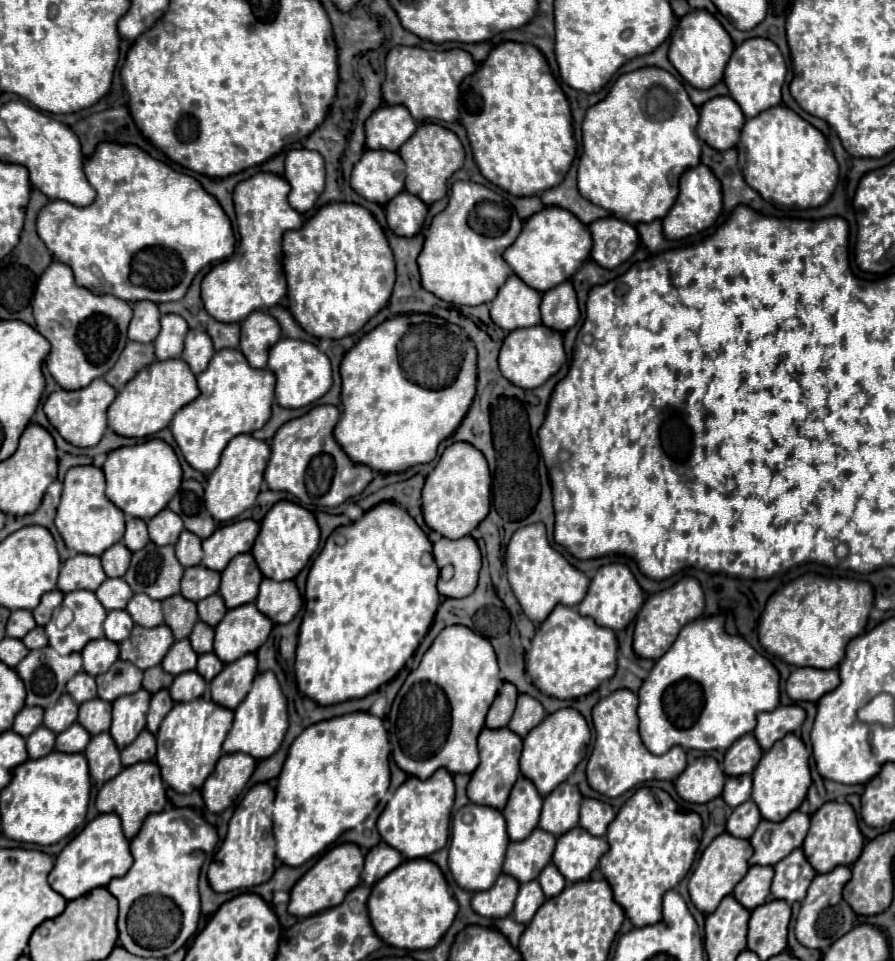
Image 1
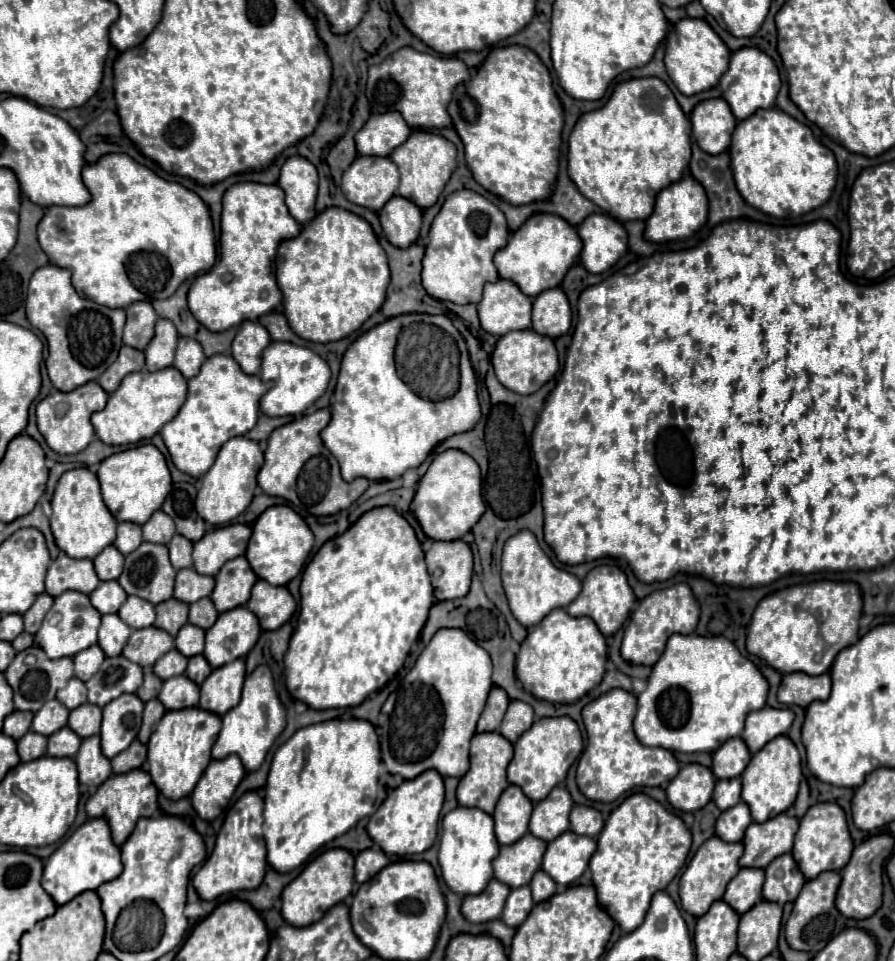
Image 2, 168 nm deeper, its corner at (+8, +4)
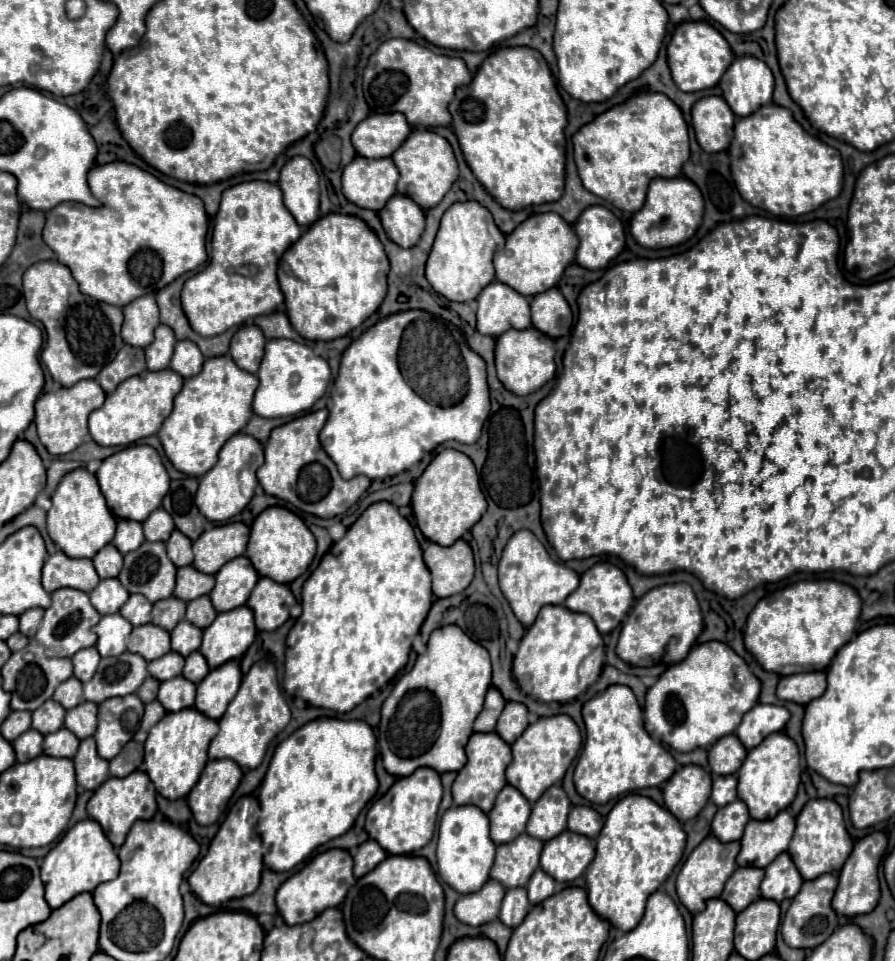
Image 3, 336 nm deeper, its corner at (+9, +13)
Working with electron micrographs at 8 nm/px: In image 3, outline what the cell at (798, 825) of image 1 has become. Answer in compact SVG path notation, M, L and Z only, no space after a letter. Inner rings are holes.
M786 810L778 812L778 816L772 820L750 820L740 840L742 848L736 858L736 864L766 868L778 854L788 850L792 834L794 818Z

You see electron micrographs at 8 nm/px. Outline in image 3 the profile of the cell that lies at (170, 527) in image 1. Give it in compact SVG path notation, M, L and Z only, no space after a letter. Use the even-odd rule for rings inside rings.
M164 508L154 510L144 522L144 536L148 542L166 542L172 530L174 530L174 520Z

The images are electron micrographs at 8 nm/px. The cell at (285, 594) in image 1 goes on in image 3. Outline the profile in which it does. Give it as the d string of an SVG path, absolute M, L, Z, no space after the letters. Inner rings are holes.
M260 578L246 604L254 612L256 628L272 632L290 618L290 608L296 604L296 598L286 584Z

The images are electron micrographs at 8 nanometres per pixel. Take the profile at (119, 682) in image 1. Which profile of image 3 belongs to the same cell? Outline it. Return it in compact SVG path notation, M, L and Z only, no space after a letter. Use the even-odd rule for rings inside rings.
M124 652L116 658L102 658L94 678L84 684L84 698L102 704L114 696L128 696L134 694L146 678L148 670L142 656Z

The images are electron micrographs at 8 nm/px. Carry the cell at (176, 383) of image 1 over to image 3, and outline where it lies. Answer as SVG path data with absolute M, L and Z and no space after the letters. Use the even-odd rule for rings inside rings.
M166 368L162 372L142 372L124 380L112 394L106 396L102 408L94 410L88 418L88 430L96 444L100 446L128 446L140 438L152 436L160 430L164 418L172 412L172 402L182 390L182 376Z

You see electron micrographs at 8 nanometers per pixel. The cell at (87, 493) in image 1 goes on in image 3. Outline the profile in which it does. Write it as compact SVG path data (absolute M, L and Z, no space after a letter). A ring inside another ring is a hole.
M86 468L68 472L52 494L52 508L48 510L48 534L56 546L70 558L94 558L100 548L112 542L114 532L116 518L106 506L96 476Z

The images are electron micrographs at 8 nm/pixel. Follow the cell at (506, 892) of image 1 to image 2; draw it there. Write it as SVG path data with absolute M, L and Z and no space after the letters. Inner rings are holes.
M491 879L487 889L479 895L471 895L463 899L463 907L461 913L465 915L467 921L471 923L485 923L485 921L493 921L499 919L503 905L507 901L507 893L511 889L507 885L503 885L497 879Z

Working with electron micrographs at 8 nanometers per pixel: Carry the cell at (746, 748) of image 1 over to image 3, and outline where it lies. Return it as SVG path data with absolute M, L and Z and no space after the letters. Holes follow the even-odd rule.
M730 734L718 740L708 750L708 758L710 758L710 770L714 774L718 776L736 774L738 768L742 766L742 760L746 758L746 748L742 748L742 742L734 734Z

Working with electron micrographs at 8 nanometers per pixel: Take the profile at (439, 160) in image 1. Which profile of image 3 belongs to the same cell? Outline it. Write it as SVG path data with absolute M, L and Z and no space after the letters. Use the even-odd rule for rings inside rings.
M414 128L406 144L402 144L398 152L394 152L392 160L400 172L398 194L412 198L422 210L434 208L458 178L458 164L456 164L452 146L448 144L446 138L426 128Z

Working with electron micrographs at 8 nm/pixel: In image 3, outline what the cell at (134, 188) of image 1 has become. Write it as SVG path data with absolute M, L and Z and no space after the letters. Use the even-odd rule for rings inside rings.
M126 162L94 166L88 174L88 184L92 194L102 202L100 208L64 202L46 214L44 226L44 242L52 248L58 262L70 268L82 288L82 294L122 308L138 296L156 294L184 272L190 272L206 262L208 214L198 196L172 188L154 178L150 172Z

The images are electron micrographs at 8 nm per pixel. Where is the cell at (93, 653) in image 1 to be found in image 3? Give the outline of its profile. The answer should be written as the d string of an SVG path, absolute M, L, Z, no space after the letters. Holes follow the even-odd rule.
M84 648L82 652L76 652L72 656L72 664L74 664L74 676L80 680L80 682L88 682L96 668L98 668L98 662L100 662L100 654L96 648Z

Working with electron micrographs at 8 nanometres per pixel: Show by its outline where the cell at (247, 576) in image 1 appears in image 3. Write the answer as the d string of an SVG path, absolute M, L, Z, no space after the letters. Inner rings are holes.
M246 556L226 562L216 574L216 586L210 592L216 612L228 612L244 606L258 578L258 572L254 572L254 566Z

